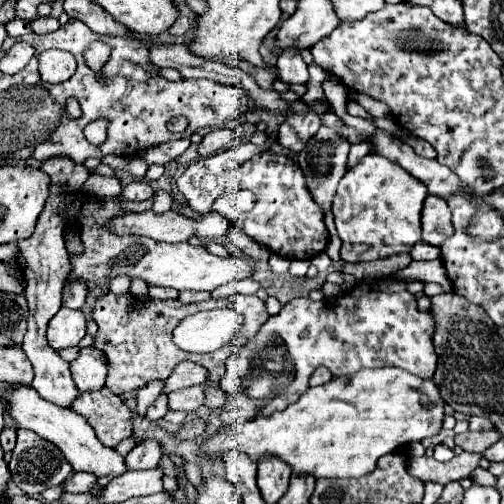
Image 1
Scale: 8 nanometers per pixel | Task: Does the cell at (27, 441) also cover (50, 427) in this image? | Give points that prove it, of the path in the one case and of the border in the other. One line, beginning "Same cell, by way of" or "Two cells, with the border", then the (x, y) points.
Two cells, with the border (20, 429), (32, 430), (41, 438), (58, 446), (74, 471)

